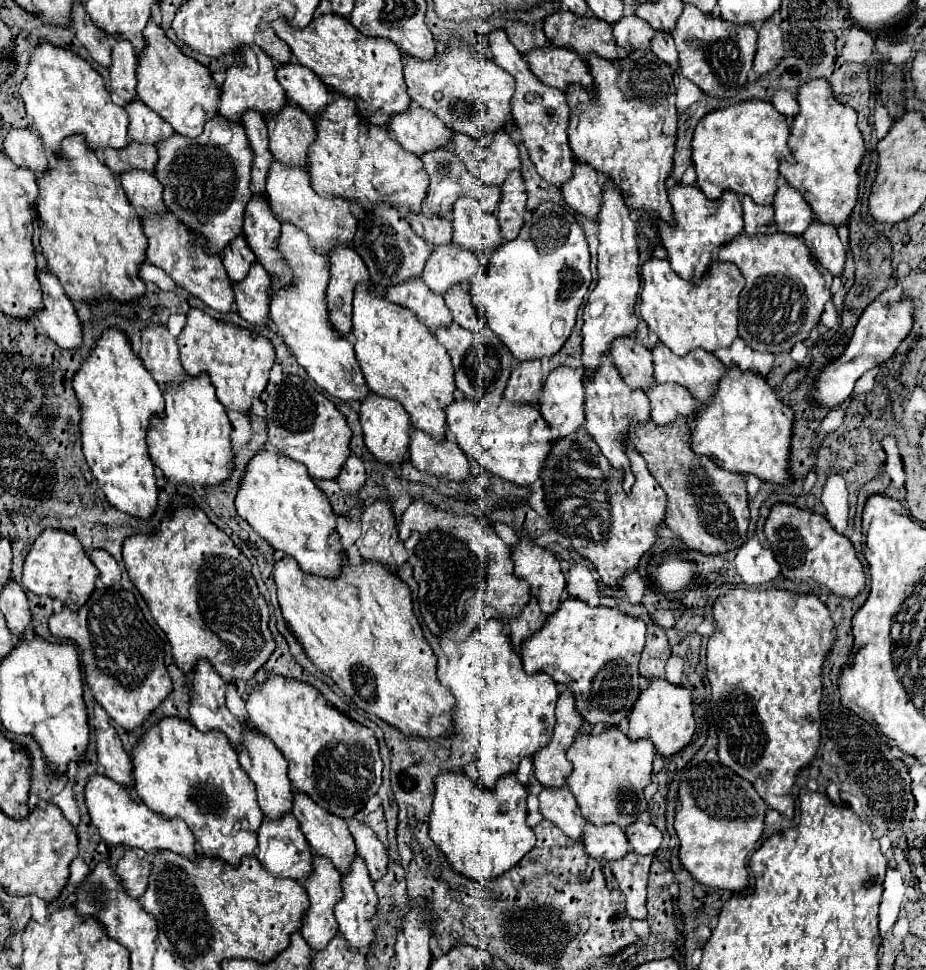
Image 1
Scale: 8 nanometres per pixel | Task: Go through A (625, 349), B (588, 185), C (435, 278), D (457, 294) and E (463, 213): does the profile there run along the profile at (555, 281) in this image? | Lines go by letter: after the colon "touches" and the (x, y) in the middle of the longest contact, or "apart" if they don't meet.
A: apart
B: touches (571, 209)
C: touches (476, 276)
D: touches (471, 301)
E: touches (498, 247)

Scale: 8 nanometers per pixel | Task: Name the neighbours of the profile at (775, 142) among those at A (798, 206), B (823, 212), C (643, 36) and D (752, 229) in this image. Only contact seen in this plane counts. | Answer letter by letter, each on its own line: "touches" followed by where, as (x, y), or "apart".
A: touches (775, 193)
B: touches (791, 152)
C: apart
D: touches (756, 202)

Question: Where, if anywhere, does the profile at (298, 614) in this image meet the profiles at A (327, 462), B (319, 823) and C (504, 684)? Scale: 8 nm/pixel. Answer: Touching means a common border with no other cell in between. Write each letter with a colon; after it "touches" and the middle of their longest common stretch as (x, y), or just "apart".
A: apart
B: apart
C: touches (450, 692)

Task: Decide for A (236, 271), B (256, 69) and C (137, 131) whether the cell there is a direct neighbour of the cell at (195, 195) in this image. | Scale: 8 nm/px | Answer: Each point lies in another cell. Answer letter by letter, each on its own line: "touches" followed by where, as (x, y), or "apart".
A: touches (229, 243)
B: touches (228, 119)
C: touches (165, 138)

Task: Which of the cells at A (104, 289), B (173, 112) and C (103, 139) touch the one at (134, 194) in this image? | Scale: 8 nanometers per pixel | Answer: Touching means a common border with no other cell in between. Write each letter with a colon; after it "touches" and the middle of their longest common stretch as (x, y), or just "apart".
A: touches (127, 198)
B: apart
C: apart

